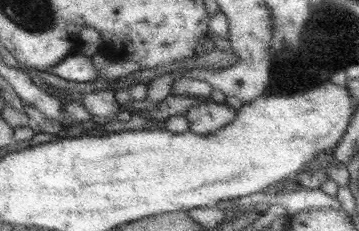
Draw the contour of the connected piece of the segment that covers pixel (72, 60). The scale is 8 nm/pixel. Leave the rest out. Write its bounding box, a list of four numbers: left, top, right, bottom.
[45,51,98,81]

